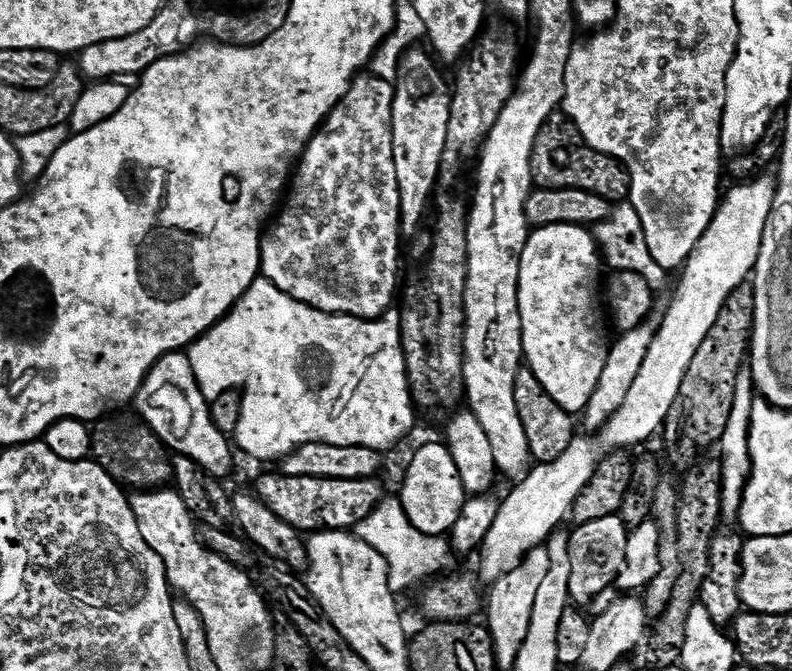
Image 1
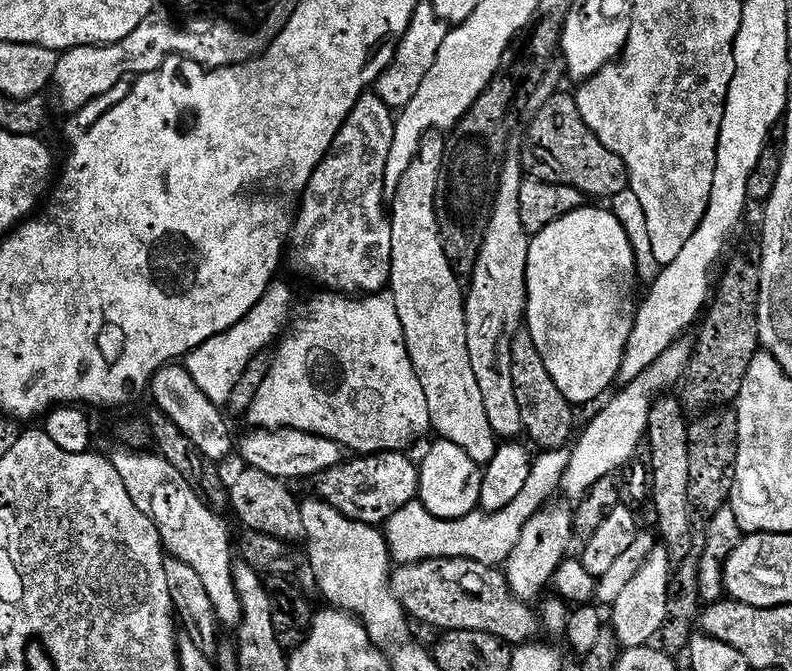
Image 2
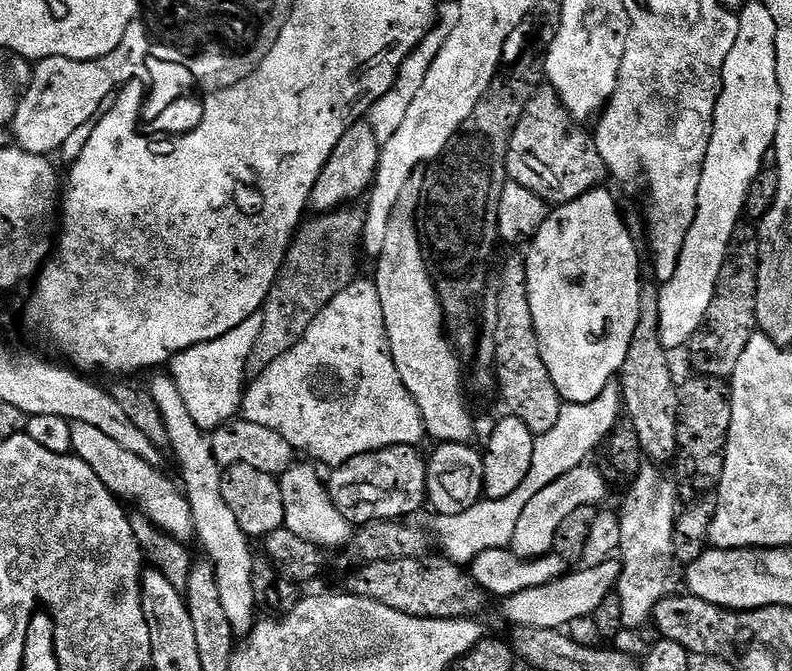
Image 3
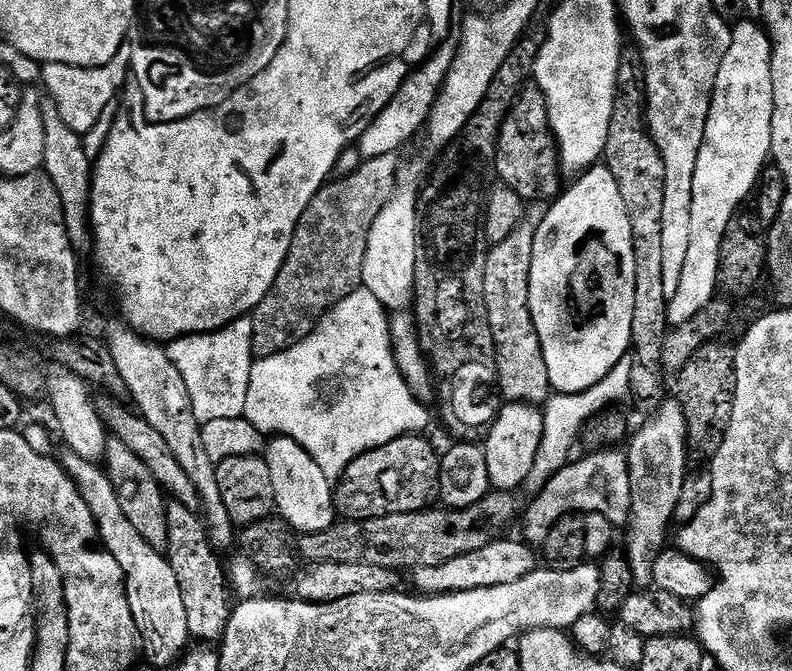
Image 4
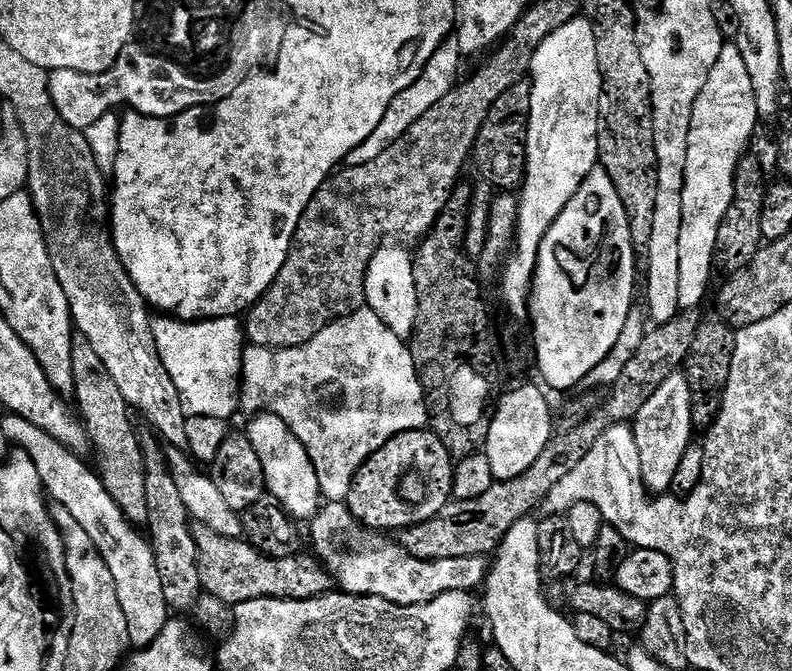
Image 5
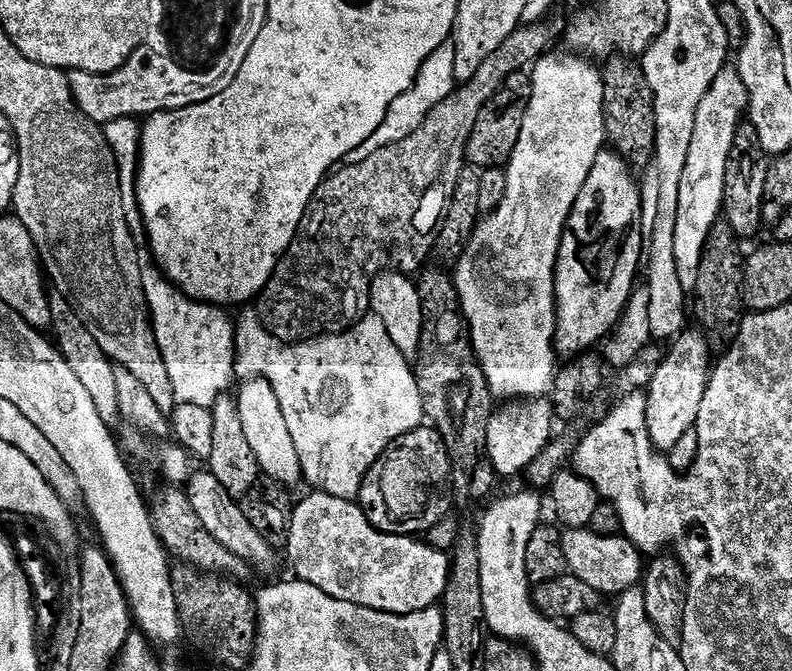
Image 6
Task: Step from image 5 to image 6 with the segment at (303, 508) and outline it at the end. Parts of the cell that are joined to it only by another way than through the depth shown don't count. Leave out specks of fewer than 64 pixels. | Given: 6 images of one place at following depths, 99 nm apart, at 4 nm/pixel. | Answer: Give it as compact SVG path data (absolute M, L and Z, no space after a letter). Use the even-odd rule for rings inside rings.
M248 378L243 382L245 384L236 396L236 405L242 418L242 431L250 441L250 450L254 450L254 458L258 458L261 473L272 479L269 481L280 486L301 483L302 469L298 458L298 446L294 446L294 438L290 438L290 429L286 427L282 406L278 406L278 396L274 394L270 382L259 378Z

